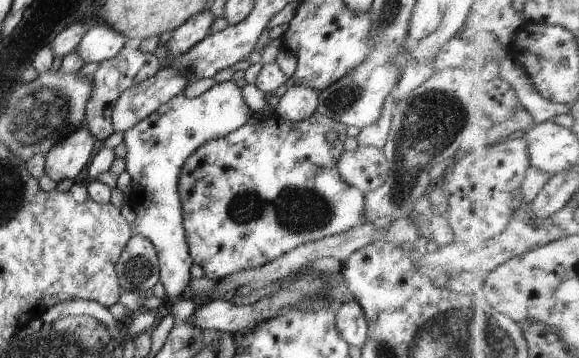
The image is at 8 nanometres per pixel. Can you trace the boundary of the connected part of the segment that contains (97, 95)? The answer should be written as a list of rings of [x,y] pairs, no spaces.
[[[126,43],[111,58],[101,61],[91,74],[91,91],[84,105],[84,126],[95,137],[97,146],[113,133],[111,126],[111,111],[116,98],[132,84],[144,81],[156,73],[162,63],[154,54],[141,52],[139,48],[132,48]]]

